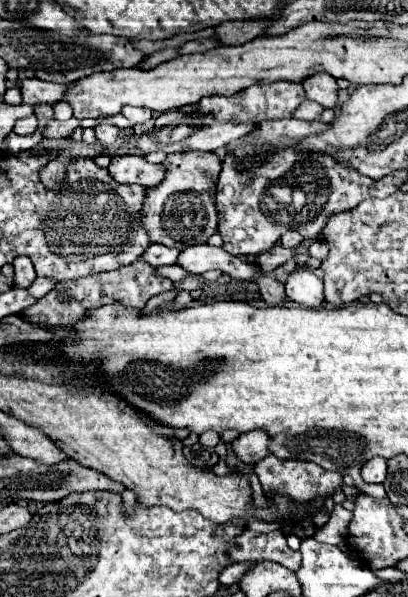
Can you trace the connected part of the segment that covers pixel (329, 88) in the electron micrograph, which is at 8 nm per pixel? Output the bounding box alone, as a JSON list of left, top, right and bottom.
[303,74,337,108]

